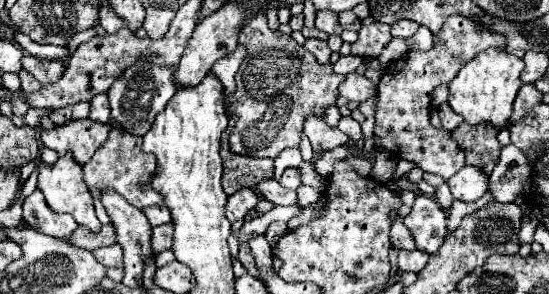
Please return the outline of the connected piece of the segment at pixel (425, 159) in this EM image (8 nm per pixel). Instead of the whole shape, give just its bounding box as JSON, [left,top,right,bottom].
[373,17,505,181]

